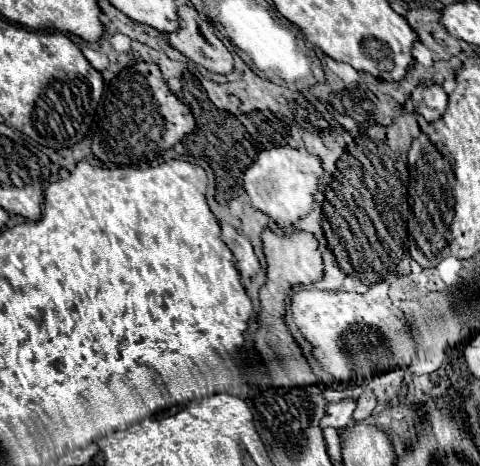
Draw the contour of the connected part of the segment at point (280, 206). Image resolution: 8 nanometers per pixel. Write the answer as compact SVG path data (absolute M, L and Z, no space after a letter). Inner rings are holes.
M272 147L262 151L244 173L244 189L256 209L266 213L280 229L286 229L310 213L320 187L320 175L322 159L318 155L312 155L306 149Z

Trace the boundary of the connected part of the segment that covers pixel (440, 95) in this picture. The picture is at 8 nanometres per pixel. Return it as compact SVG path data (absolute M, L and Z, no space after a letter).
M432 83L432 85L418 85L412 93L414 109L420 113L426 121L436 121L444 113L448 105L448 95L442 87L442 83Z

